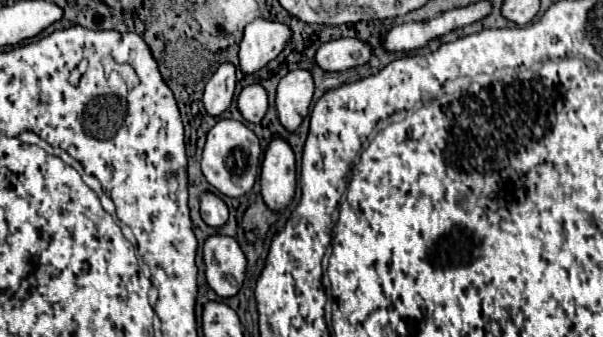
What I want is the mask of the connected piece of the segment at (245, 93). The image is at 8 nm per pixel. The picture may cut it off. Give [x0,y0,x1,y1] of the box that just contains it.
[237,85,267,123]

